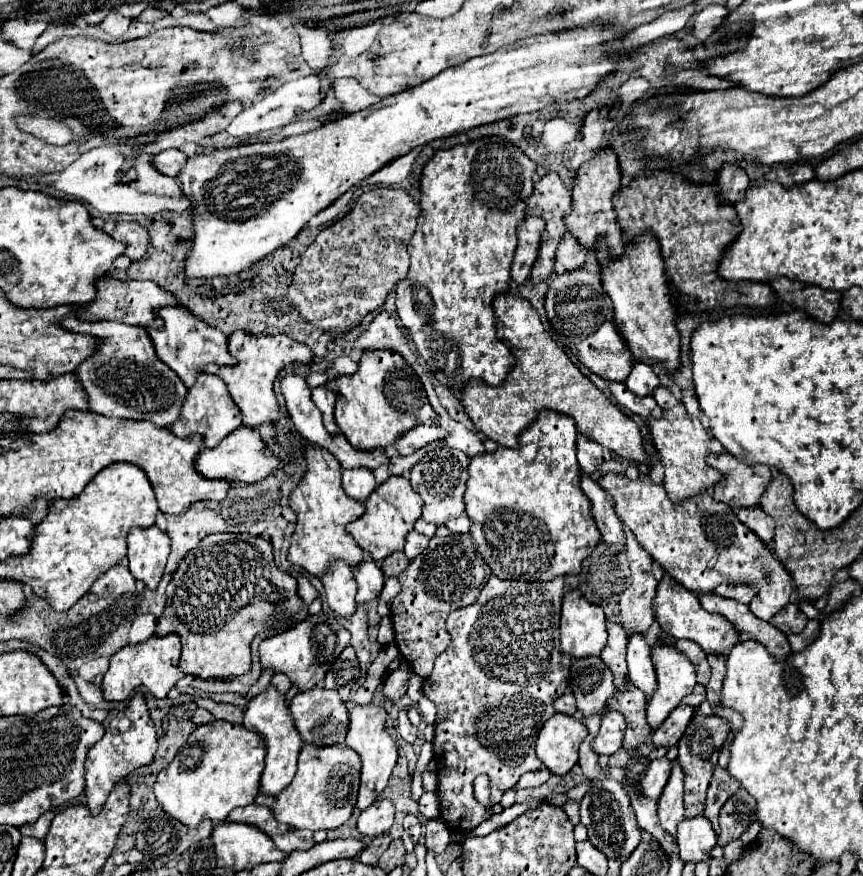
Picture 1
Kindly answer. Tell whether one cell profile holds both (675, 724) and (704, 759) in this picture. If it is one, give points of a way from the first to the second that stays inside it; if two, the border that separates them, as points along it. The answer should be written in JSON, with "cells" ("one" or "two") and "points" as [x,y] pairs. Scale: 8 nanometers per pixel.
{"cells":"two","points":[[677,745],[679,743],[679,740],[683,737],[683,734],[687,729],[688,723],[691,721],[691,718],[693,717],[694,711],[696,709]]}

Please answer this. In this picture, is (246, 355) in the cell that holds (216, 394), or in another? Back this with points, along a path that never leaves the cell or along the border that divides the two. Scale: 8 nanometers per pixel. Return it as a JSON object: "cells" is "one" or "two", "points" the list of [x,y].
{"cells":"two","points":[[204,371],[217,375],[226,384],[226,389],[229,391],[230,397],[233,398],[234,405],[238,407],[238,411],[242,415],[243,425]]}

